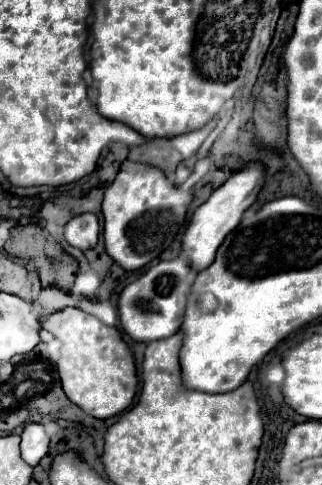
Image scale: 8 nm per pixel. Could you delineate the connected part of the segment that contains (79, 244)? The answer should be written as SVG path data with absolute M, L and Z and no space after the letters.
M82 213L78 217L72 217L64 229L66 241L80 251L94 249L98 243L98 233L100 233L100 225L96 215L92 213Z

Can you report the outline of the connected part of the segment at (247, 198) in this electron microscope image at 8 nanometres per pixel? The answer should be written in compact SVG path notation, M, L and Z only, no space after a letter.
M248 163L246 169L234 173L224 185L220 185L206 203L202 203L190 217L184 237L180 241L180 251L182 255L188 259L190 269L194 269L196 273L200 273L202 269L206 269L208 265L212 265L216 249L222 245L224 237L236 229L236 225L242 219L242 213L256 201L258 191L264 185L264 167L258 163Z

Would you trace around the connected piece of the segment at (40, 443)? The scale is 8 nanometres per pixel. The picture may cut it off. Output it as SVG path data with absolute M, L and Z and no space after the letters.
M30 423L22 431L22 459L30 465L36 467L40 459L48 453L48 435L44 433L44 427L38 423Z

